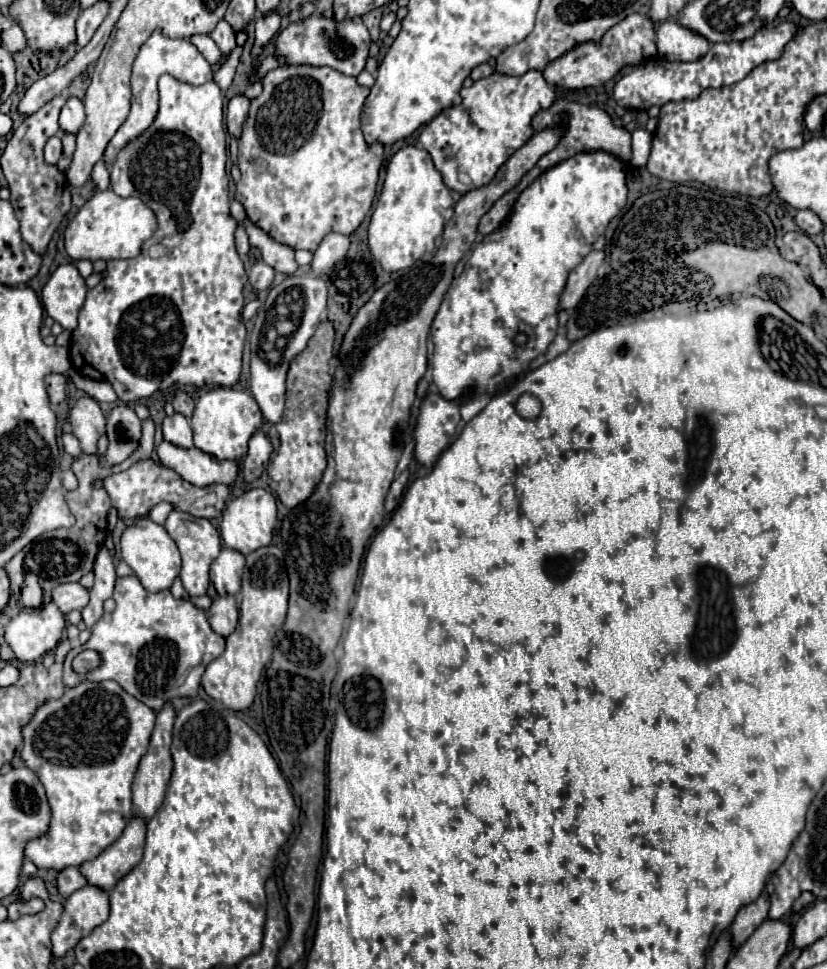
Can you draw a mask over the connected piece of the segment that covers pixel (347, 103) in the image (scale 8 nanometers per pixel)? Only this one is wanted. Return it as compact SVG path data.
M282 65L270 71L262 79L262 85L262 95L250 101L248 119L238 139L238 167L242 179L236 183L234 199L244 205L254 225L292 249L314 251L328 233L352 235L372 207L384 157L384 145L368 145L360 127L360 115L370 89L360 87L354 77L346 77L336 69L312 65Z

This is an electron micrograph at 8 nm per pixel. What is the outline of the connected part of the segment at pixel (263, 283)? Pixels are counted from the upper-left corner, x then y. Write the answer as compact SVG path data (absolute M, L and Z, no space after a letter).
M252 247L252 249L250 249L250 255L256 259L256 263L250 265L250 271L252 271L252 287L254 287L256 291L266 291L266 289L274 283L276 271L274 271L270 265L264 263L260 249Z

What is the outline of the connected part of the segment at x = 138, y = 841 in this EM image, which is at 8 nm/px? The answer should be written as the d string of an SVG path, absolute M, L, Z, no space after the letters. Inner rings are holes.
M132 815L130 823L122 835L104 849L96 859L80 865L82 875L90 885L96 885L104 891L110 891L140 859L146 839L146 821L138 815Z

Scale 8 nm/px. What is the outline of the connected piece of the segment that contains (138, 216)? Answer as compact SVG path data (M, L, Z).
M110 189L96 191L74 215L64 231L66 253L72 261L110 261L110 259L130 259L140 253L142 243L156 231L154 213L136 197L120 197Z

